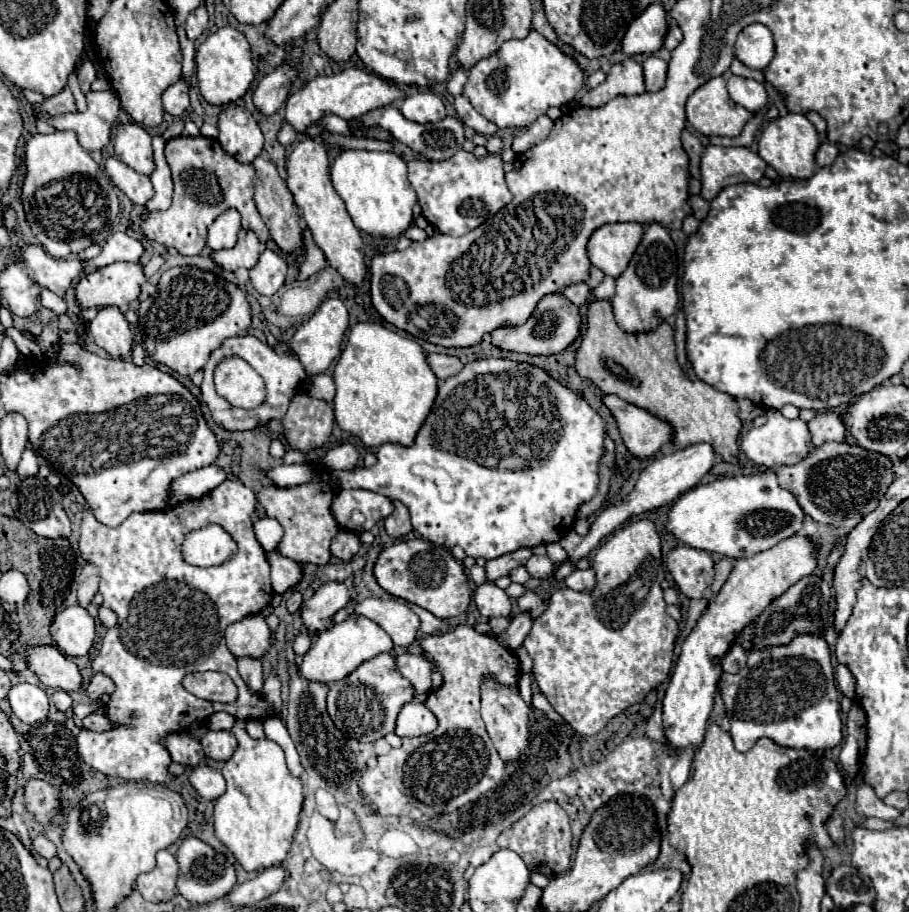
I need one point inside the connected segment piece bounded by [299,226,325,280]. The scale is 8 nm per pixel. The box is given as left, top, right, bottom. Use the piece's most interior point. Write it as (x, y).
(314, 261)

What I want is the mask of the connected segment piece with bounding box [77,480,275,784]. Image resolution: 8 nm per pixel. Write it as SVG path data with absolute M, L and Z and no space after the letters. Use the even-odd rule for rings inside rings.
M225 480L223 484L219 484L217 488L213 488L211 492L207 492L197 500L195 498L183 500L177 506L165 510L141 512L129 516L117 528L109 528L101 524L91 514L91 508L85 508L79 548L87 562L93 562L101 568L99 592L103 594L103 606L111 608L119 616L117 624L107 630L99 654L93 658L93 672L103 672L117 686L115 692L111 694L111 702L107 704L107 716L117 726L111 728L109 732L83 730L77 738L79 756L93 770L123 780L163 784L173 778L167 772L167 766L171 764L171 756L161 744L161 738L165 734L187 730L193 722L205 724L207 718L219 710L229 712L239 720L261 720L275 714L273 706L265 702L261 694L251 692L251 688L243 682L243 678L237 672L237 658L229 652L225 644L227 624L239 622L251 614L261 612L265 606L271 604L275 596L269 582L269 562L265 558L265 550L261 548L261 544L253 534L251 514L255 512L255 502L257 498L251 488L247 488L239 480ZM209 524L219 524L225 532L231 534L231 538L237 542L237 554L219 566L211 566L211 568L191 566L183 560L181 544L189 532ZM201 670L219 670L229 674L239 688L237 700L231 704L219 704L219 702L201 700L191 692L187 692L181 686L183 676L187 672L201 672Z

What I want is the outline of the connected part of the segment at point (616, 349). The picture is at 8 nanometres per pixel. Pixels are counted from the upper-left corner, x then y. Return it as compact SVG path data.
M597 300L593 304L589 304L589 314L587 314L587 334L577 350L577 372L581 376L591 378L603 394L617 394L619 398L627 400L633 406L639 406L647 412L651 412L653 416L665 420L671 424L673 428L673 446L677 450L683 450L691 444L697 442L707 442L715 448L715 452L721 456L723 462L729 464L739 464L739 432L741 432L741 420L739 420L739 406L737 400L725 392L715 390L713 386L705 384L705 382L693 382L679 366L677 356L675 356L675 338L673 338L673 328L663 322L655 332L647 332L647 334L627 334L623 332L617 322L615 316L611 312L611 304L605 300Z

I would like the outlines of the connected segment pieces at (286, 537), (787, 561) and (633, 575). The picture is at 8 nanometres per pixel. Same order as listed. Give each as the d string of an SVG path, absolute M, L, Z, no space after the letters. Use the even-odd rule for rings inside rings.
M319 458L311 460L309 466L315 470L313 482L305 482L305 484L291 486L291 488L261 488L257 498L259 498L261 506L265 508L267 516L277 518L285 530L277 550L283 556L287 556L299 564L325 566L331 560L329 544L331 544L333 536L339 532L339 524L335 522L335 518L331 514L331 502L337 494L337 488L331 486L333 478L331 478L329 470L319 464Z
M793 534L769 550L763 550L751 558L739 558L731 570L727 582L721 586L719 594L711 600L707 610L699 616L693 632L685 638L681 646L679 660L675 664L665 700L663 700L663 726L669 748L695 746L703 742L709 712L713 708L713 698L717 692L717 682L723 674L721 660L733 642L739 638L745 626L757 620L757 616L783 594L789 586L801 578L813 574L819 566L817 562L819 546L801 534Z
M637 520L637 522L629 522L625 526L621 526L619 530L615 530L607 542L603 542L595 554L595 562L593 562L593 570L597 572L597 584L595 584L595 590L591 592L591 598L593 600L585 600L585 594L583 592L573 592L569 588L557 588L553 594L551 594L551 608L547 608L543 612L543 616L539 616L537 620L533 620L533 626L531 626L531 632L527 634L525 638L525 648L529 652L529 656L533 658L533 678L539 686L539 690L543 692L543 696L549 700L549 704L553 706L553 710L565 718L571 728L577 732L577 734L583 734L583 736L593 736L597 734L613 716L617 716L619 712L627 710L629 706L633 704L639 704L643 702L643 698L653 690L657 688L663 680L667 680L669 676L669 670L671 670L671 664L673 664L673 646L675 646L675 638L677 638L677 622L667 616L665 612L665 600L663 600L663 590L661 590L661 576L665 576L665 570L663 570L663 560L661 560L661 538L659 538L659 532L655 528L655 524L651 520ZM637 592L647 592L647 596L639 602L639 608L637 608Z

